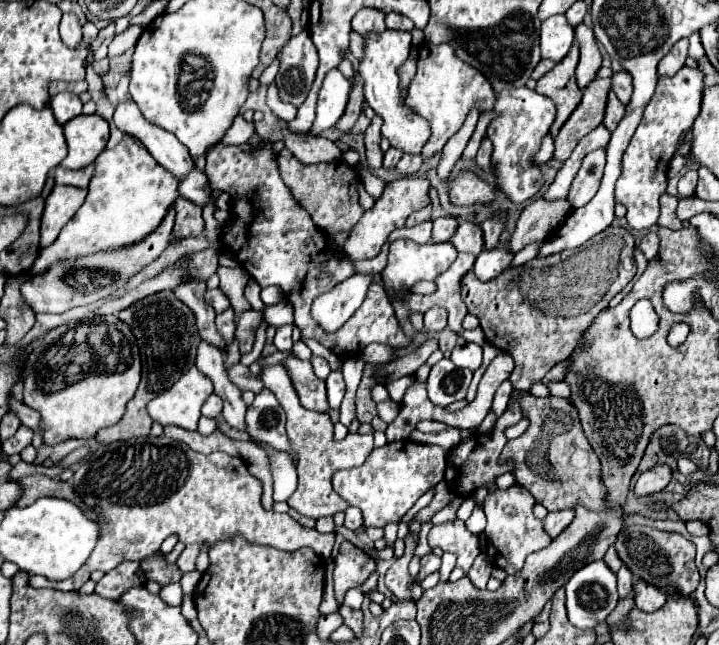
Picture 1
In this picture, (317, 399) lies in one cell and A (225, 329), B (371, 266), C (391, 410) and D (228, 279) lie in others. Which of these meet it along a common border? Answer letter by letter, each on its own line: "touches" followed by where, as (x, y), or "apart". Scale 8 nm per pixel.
A: apart
B: apart
C: apart
D: apart

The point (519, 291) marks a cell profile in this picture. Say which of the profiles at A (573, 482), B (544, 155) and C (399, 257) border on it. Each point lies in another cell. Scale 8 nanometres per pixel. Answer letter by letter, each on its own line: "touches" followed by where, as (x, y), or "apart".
A: touches (521, 391)
B: apart
C: apart

